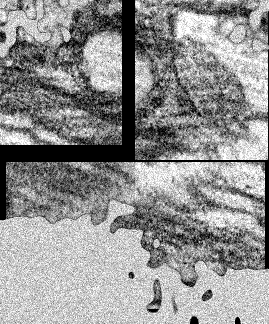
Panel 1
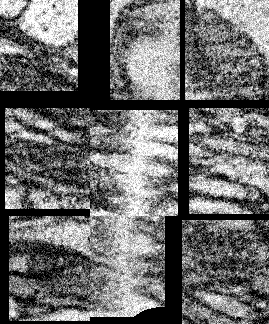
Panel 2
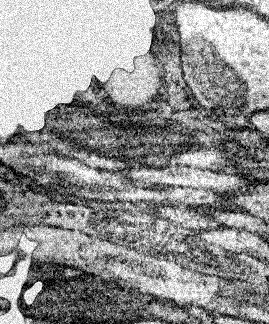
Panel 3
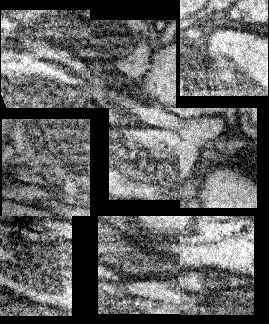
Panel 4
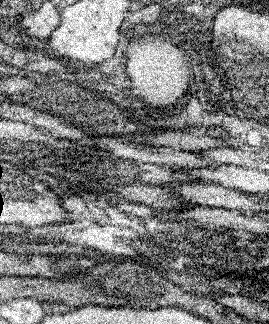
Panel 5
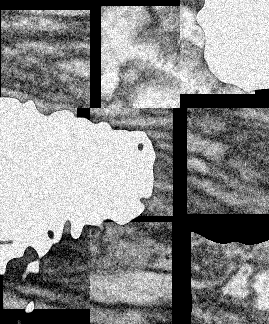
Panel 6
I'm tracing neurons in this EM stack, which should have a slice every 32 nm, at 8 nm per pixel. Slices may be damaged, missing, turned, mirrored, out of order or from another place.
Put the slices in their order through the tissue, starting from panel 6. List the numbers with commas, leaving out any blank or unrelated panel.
6, 3, 1, 4, 2, 5

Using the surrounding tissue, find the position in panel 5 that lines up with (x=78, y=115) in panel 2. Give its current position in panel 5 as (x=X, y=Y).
(x=100, y=118)

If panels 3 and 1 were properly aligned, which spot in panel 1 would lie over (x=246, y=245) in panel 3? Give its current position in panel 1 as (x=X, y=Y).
(x=248, y=227)

